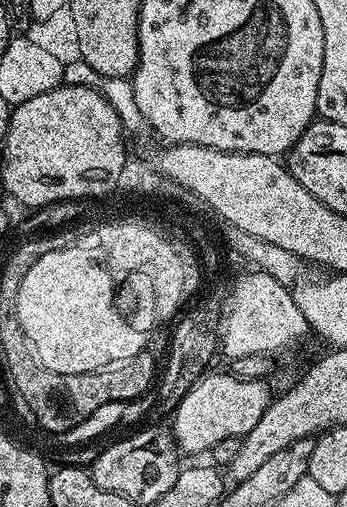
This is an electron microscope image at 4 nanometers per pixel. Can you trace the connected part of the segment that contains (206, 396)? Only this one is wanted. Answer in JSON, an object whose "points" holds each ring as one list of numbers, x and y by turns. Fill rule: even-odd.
{"points":[[206,372,190,387,172,414,171,432,182,454,212,450,220,441,244,438,271,404,269,389,264,380,241,380,231,372]]}

